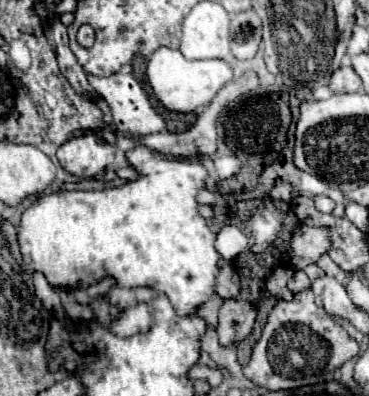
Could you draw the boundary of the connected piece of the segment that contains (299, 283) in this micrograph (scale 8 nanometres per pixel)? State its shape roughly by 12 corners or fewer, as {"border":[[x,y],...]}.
{"border":[[296,271],[288,281],[292,293],[310,287],[310,279],[304,271]]}

